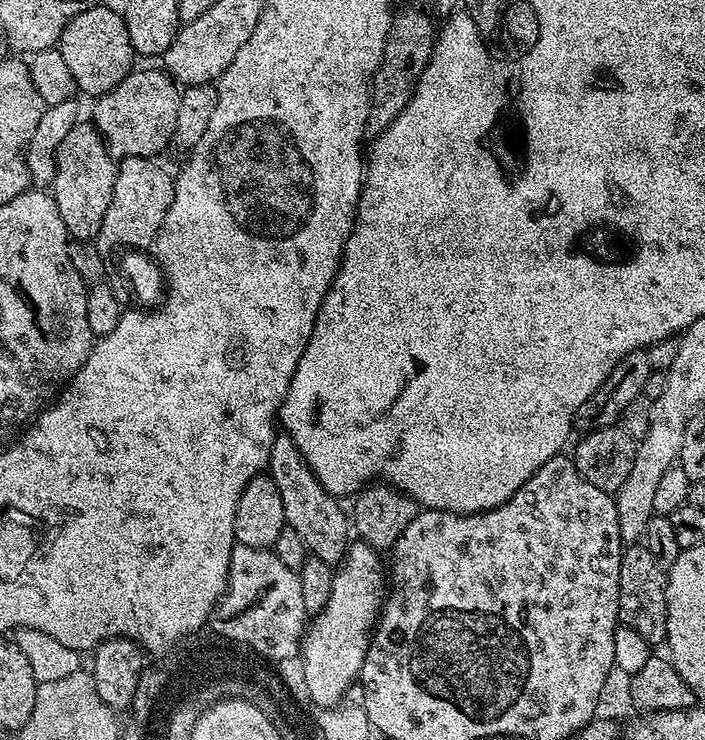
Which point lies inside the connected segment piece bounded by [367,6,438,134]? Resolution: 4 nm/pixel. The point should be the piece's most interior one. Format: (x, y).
(408, 48)

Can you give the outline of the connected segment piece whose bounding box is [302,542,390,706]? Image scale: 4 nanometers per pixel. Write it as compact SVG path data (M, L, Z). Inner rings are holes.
M352 542L348 552L340 561L334 572L334 586L330 590L330 602L316 616L311 617L302 641L302 661L304 673L302 680L309 683L314 705L335 706L345 699L348 687L353 687L354 681L362 670L362 662L368 653L368 646L373 631L380 619L386 599L386 589L390 580L386 575L386 564L380 561L381 553L363 542Z

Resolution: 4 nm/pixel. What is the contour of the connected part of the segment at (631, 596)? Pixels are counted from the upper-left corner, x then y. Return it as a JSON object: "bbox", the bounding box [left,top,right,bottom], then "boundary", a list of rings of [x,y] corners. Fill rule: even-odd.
{"bbox":[618,543,668,646],"boundary":[[[647,543],[629,544],[620,554],[620,573],[618,574],[618,614],[623,627],[642,634],[653,646],[665,643],[668,631],[668,574],[666,569],[650,554]]]}

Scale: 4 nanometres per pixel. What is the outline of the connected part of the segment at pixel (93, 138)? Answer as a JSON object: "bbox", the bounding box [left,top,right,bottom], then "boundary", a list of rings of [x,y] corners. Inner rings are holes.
{"bbox":[50,123,118,242],"boundary":[[[76,123],[74,130],[70,130],[58,146],[56,173],[50,191],[58,206],[58,214],[62,214],[62,222],[66,222],[69,237],[73,241],[92,242],[102,226],[102,218],[106,218],[106,206],[110,206],[110,198],[114,194],[118,160],[104,145],[95,123],[84,123]]]}

